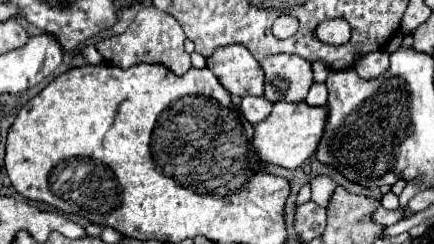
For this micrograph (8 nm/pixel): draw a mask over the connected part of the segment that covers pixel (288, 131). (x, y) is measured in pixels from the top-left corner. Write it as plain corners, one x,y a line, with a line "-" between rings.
304,101
298,105
292,103
274,103
272,113
254,127
252,145
262,163
272,163
284,169
300,167
310,155
314,155
316,145
320,143
320,133
324,133
326,107
310,107

